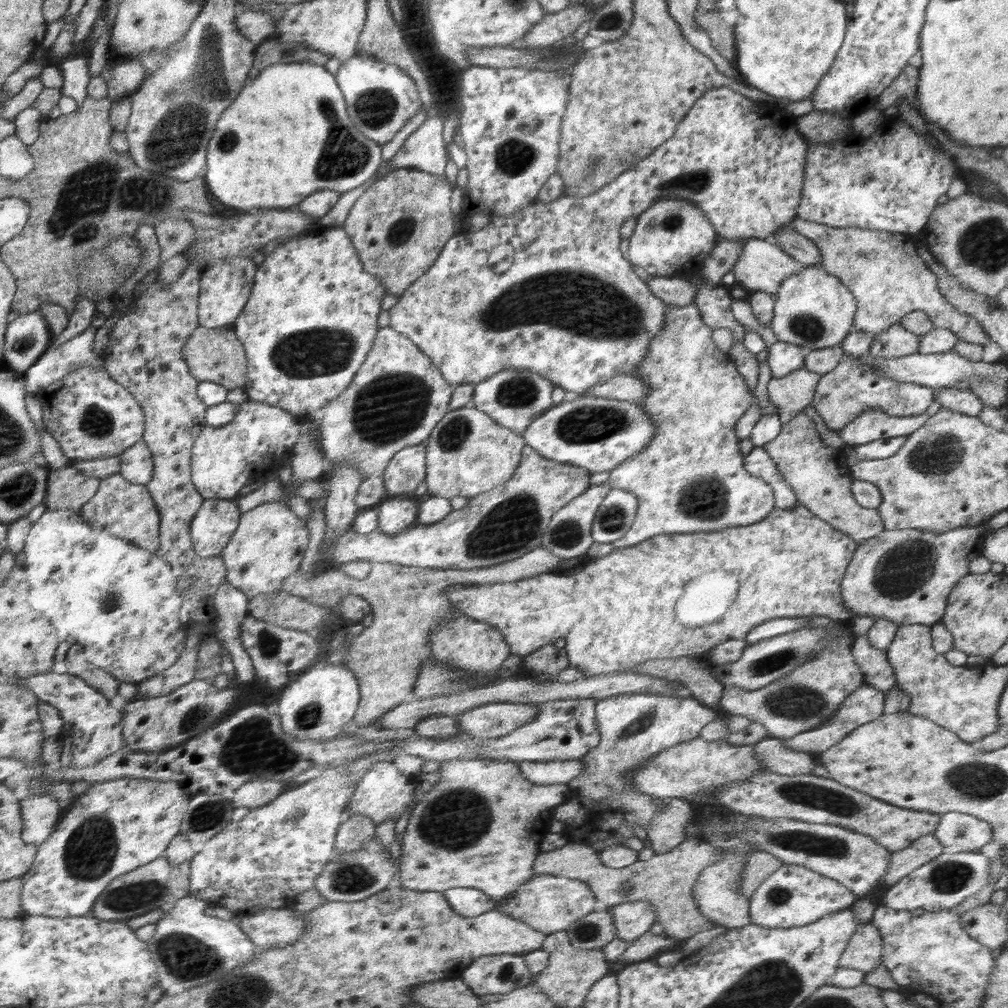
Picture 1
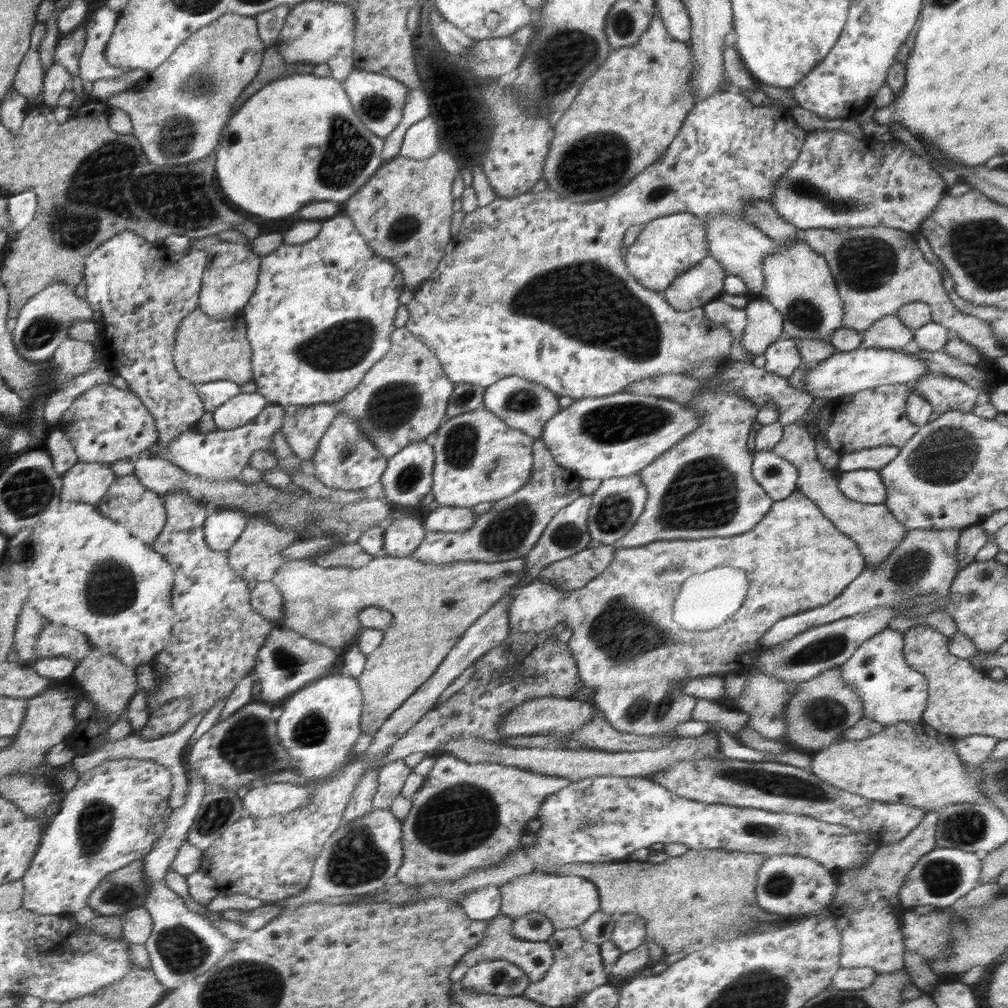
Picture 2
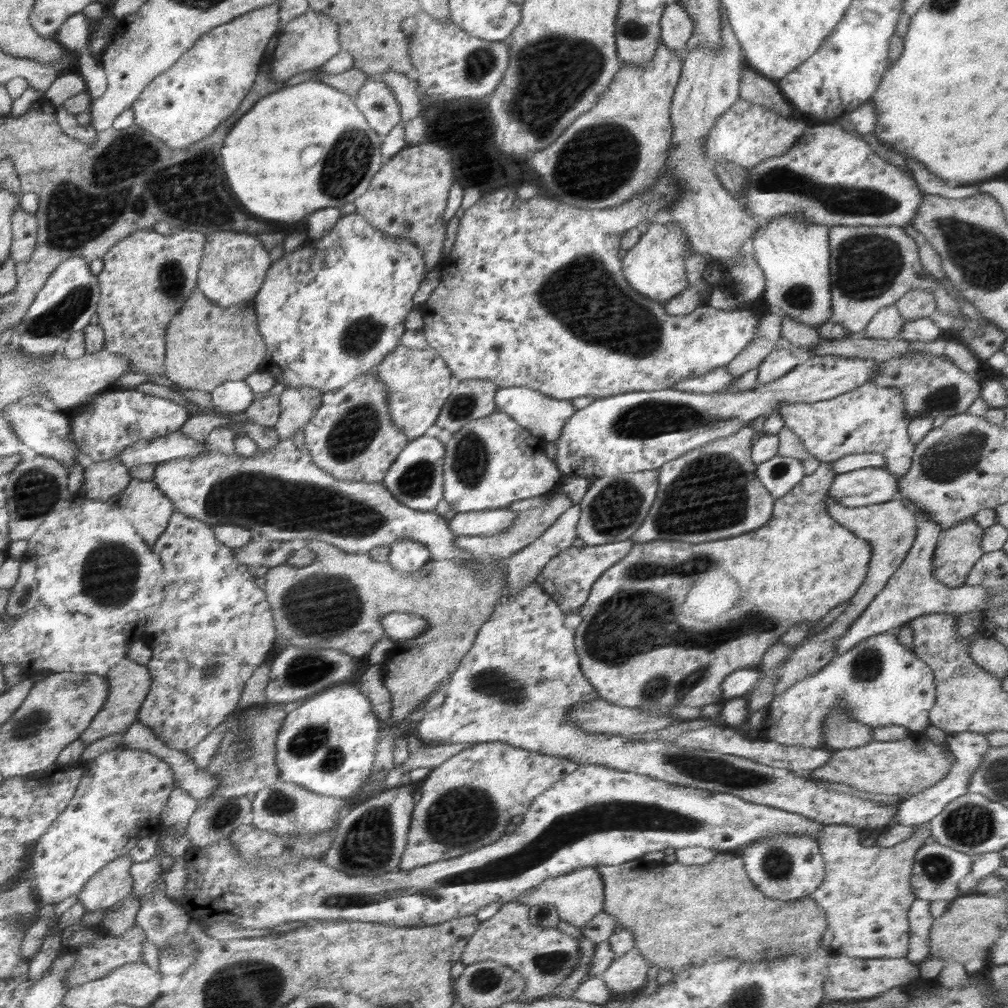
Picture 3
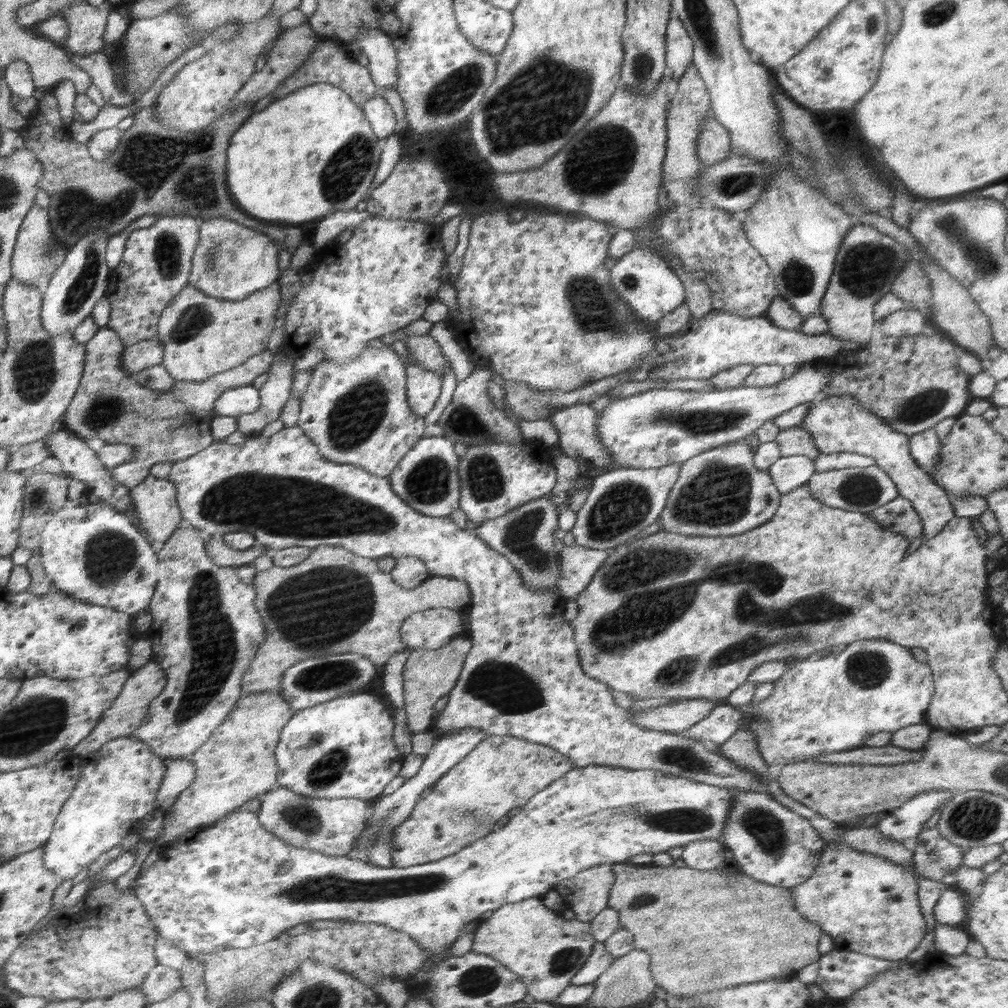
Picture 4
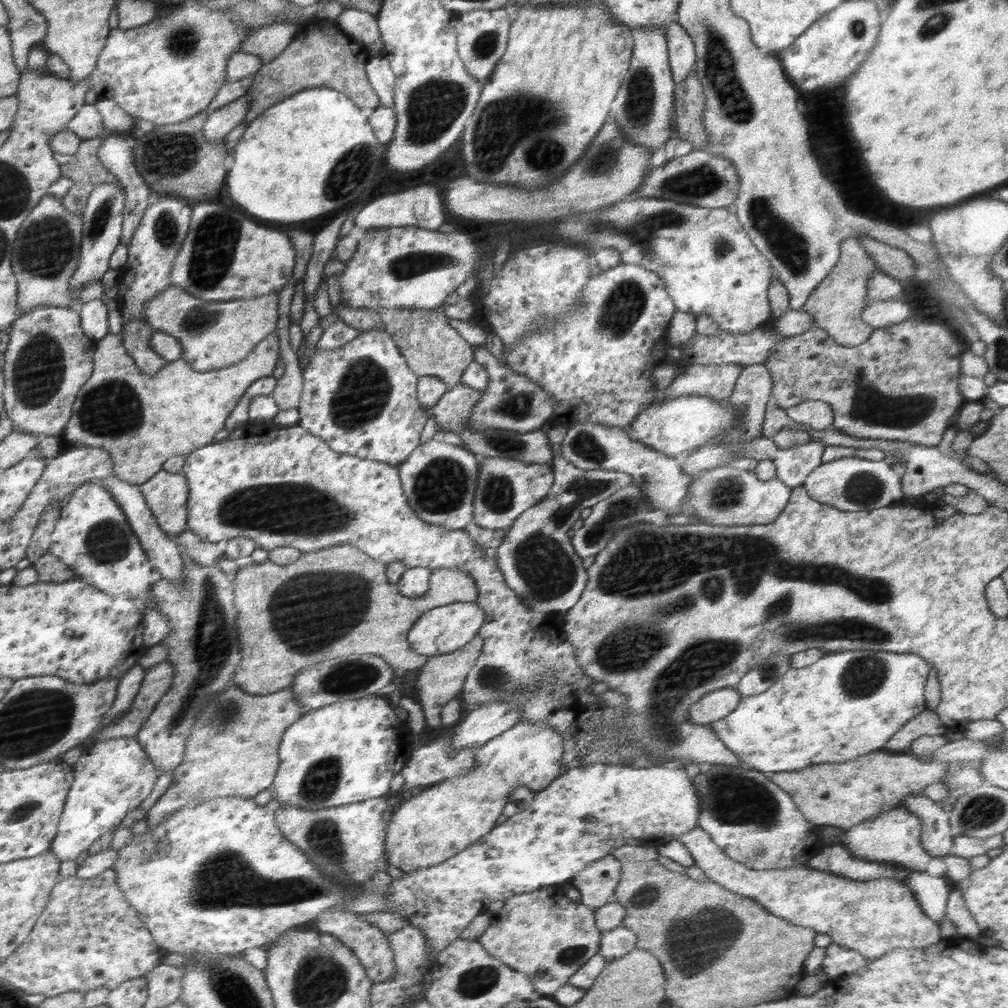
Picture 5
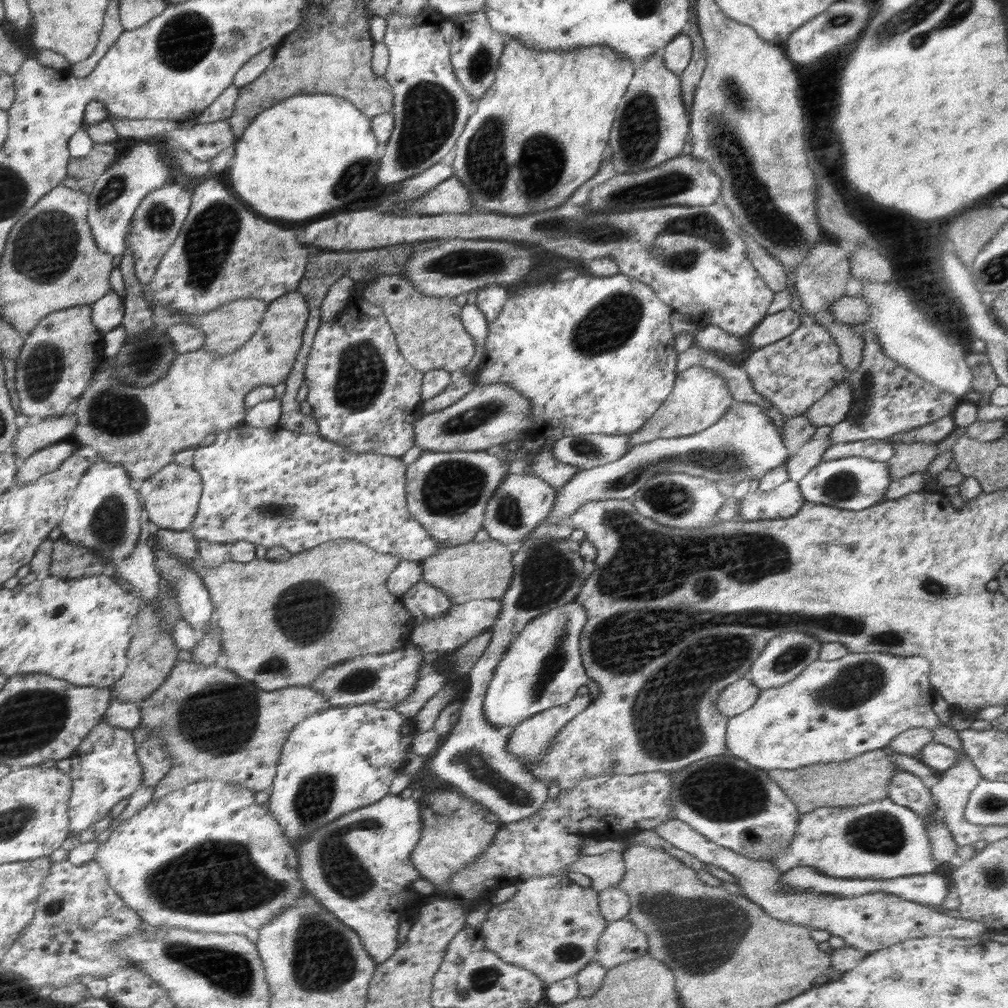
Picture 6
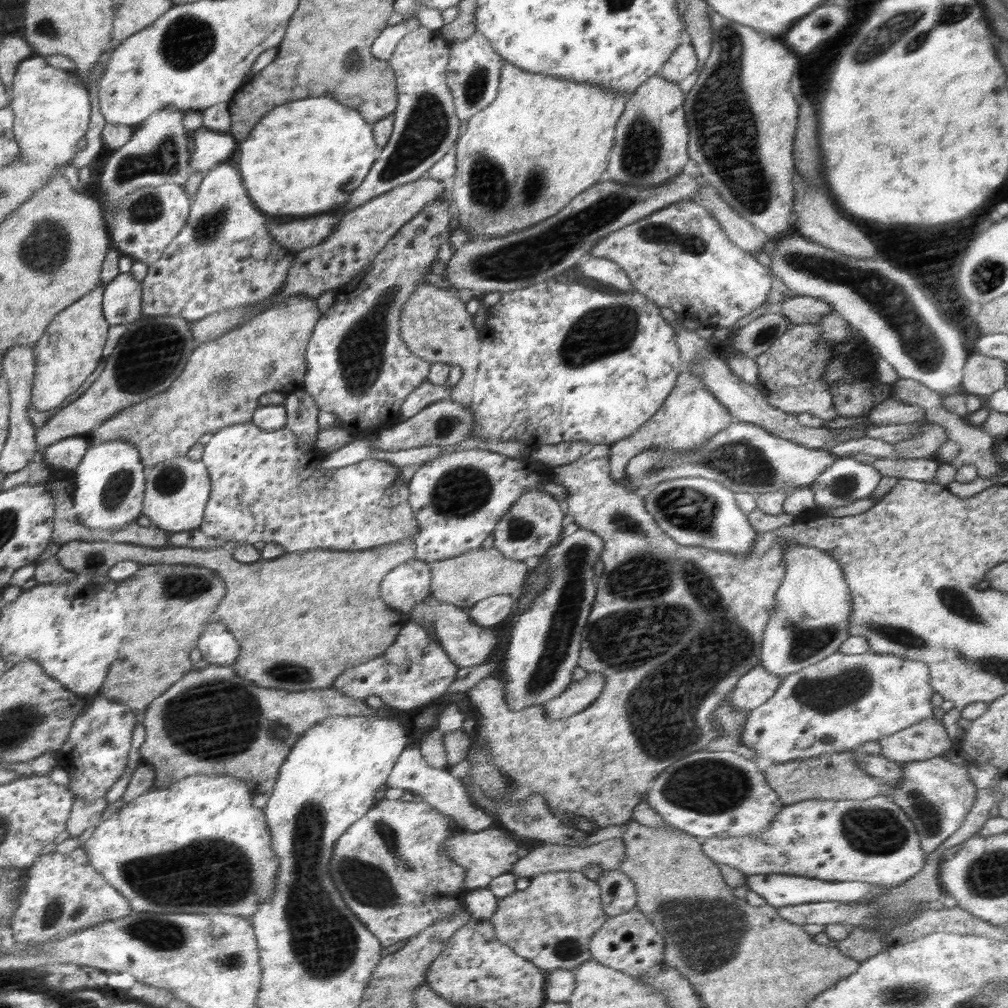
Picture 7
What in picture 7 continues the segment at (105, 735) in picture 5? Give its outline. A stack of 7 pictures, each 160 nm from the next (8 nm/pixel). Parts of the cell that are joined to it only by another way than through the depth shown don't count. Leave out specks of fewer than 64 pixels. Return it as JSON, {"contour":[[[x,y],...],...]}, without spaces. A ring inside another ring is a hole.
{"contour":[[[211,664],[202,669],[192,668],[141,714],[142,723],[145,725],[145,741],[138,749],[139,760],[152,766],[155,770],[155,787],[158,789],[168,788],[180,779],[194,774],[225,773],[249,783],[250,790],[255,790],[256,794],[265,793],[273,790],[280,767],[296,741],[313,724],[324,721],[325,718],[340,715],[394,717],[400,719],[402,724],[406,726],[406,731],[409,732],[411,738],[422,738],[425,734],[437,728],[438,719],[450,705],[454,705],[466,718],[473,711],[471,704],[468,705],[466,712],[462,707],[459,709],[459,704],[462,704],[466,697],[467,693],[444,694],[440,698],[412,710],[398,710],[391,706],[371,709],[366,705],[365,700],[342,695],[342,692],[336,690],[333,686],[323,689],[308,689],[302,692],[288,692],[259,687],[257,683],[238,675],[234,668]],[[218,756],[226,756],[226,760],[224,762],[206,760],[206,758],[218,758]]]}

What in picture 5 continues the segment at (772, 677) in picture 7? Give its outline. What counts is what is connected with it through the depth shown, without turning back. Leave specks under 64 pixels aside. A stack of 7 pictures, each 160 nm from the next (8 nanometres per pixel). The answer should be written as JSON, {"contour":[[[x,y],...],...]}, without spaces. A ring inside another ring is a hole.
{"contour":[[[726,687],[706,694],[687,710],[687,720],[696,725],[708,725],[730,714],[742,701],[735,687]]]}

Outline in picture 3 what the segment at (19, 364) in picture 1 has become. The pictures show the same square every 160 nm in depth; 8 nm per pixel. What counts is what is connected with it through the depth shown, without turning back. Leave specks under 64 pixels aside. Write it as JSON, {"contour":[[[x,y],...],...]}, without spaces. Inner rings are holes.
{"contour":[[[83,256],[70,257],[51,274],[25,316],[13,328],[12,342],[33,354],[53,354],[74,333],[90,325],[90,317],[100,304],[101,285],[97,276],[90,273],[89,264]]]}

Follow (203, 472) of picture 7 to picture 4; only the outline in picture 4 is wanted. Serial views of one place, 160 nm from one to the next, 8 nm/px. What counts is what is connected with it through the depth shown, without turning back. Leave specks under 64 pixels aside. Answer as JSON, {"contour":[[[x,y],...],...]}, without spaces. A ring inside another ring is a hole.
{"contour":[[[149,476],[141,485],[130,489],[130,499],[133,501],[133,512],[139,518],[140,530],[150,539],[155,552],[162,550],[162,545],[183,521],[181,509],[177,505],[176,485],[168,479]]]}

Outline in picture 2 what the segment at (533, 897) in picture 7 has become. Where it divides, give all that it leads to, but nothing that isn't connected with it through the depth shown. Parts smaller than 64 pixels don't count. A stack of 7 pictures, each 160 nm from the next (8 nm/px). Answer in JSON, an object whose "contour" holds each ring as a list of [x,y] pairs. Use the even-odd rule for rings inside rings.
{"contour":[[[500,913],[492,918],[488,922],[487,934],[485,934],[481,944],[467,952],[465,957],[458,962],[457,968],[450,973],[450,980],[458,985],[471,966],[476,965],[478,962],[484,962],[484,960],[494,959],[510,960],[510,962],[516,963],[528,975],[530,984],[540,980],[550,966],[552,966],[552,963],[554,963],[554,954],[552,954],[550,944],[547,941],[528,942],[527,940],[520,940],[511,934],[512,926],[514,926],[514,918],[511,918],[511,916]]]}

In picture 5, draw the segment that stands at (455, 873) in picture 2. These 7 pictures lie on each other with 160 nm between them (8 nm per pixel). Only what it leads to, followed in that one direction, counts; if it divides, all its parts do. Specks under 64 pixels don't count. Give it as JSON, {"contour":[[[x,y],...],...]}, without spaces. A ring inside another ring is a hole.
{"contour":[[[518,722],[512,729],[493,738],[477,748],[475,767],[461,774],[431,785],[426,791],[412,797],[391,816],[387,824],[385,853],[389,864],[405,871],[430,868],[448,861],[449,858],[468,849],[473,842],[487,836],[494,829],[494,820],[502,816],[502,808],[509,802],[515,788],[527,786],[539,793],[559,776],[564,754],[563,737],[545,724],[537,722]]]}

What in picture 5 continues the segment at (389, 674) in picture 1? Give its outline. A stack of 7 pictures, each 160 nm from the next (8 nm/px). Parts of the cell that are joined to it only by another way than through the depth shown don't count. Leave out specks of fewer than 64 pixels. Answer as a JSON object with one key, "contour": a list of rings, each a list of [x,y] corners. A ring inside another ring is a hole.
{"contour":[[[338,544],[331,546],[330,549],[323,549],[320,551],[314,551],[310,553],[302,553],[296,562],[288,565],[278,565],[277,563],[269,560],[262,564],[252,563],[246,568],[240,568],[240,570],[232,577],[235,582],[235,609],[239,614],[237,617],[237,626],[239,632],[239,645],[241,650],[246,650],[246,662],[242,662],[242,670],[238,670],[238,678],[233,678],[232,683],[236,687],[241,687],[246,693],[252,695],[266,695],[273,694],[278,690],[286,689],[293,684],[294,677],[298,672],[310,665],[316,665],[322,660],[328,660],[328,658],[340,658],[348,656],[356,656],[356,654],[377,654],[385,659],[390,666],[394,668],[404,669],[416,669],[416,678],[414,678],[414,702],[420,704],[422,712],[424,713],[425,726],[430,728],[436,728],[441,725],[440,711],[446,702],[450,700],[456,700],[461,697],[462,687],[464,686],[465,678],[471,671],[471,668],[475,665],[475,662],[479,659],[481,653],[481,646],[483,639],[475,639],[469,644],[464,645],[461,649],[455,650],[453,653],[446,653],[443,655],[427,657],[423,654],[418,654],[410,645],[408,641],[409,630],[413,628],[413,625],[420,620],[421,614],[428,613],[433,608],[439,606],[446,606],[455,602],[472,602],[477,599],[478,587],[477,582],[461,568],[437,568],[431,571],[428,579],[428,590],[424,596],[416,598],[410,598],[402,595],[398,590],[396,583],[391,583],[388,577],[388,566],[384,562],[376,561],[366,555],[364,552],[358,550],[356,546],[350,544]]]}

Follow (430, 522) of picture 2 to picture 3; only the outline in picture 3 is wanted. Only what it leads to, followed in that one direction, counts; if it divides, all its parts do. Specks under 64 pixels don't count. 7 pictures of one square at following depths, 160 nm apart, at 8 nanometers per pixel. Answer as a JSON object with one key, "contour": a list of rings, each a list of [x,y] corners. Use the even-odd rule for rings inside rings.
{"contour":[[[502,507],[483,511],[456,513],[449,522],[449,529],[462,537],[492,536],[507,531],[519,512]]]}

